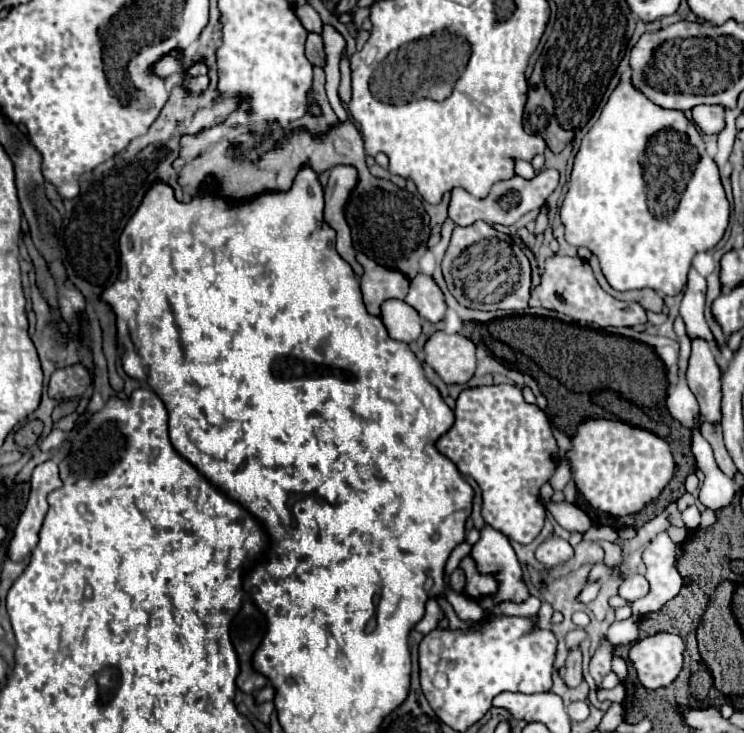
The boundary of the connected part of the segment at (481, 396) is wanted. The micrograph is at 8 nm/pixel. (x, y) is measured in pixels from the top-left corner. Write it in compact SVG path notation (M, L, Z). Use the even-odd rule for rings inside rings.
M491 385L491 387L477 387L467 389L459 395L455 407L455 423L453 427L437 441L437 449L455 463L455 467L463 473L473 477L479 487L483 489L483 519L509 539L517 543L531 543L545 519L545 507L539 503L539 487L551 479L555 473L555 459L557 443L551 431L551 423L547 415L537 407L529 405L521 389L515 385Z

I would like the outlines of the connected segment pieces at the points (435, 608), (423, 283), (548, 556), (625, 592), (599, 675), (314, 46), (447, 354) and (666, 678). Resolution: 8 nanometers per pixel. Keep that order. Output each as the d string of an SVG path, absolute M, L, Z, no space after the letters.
M431 599L431 601L427 603L427 607L425 607L425 615L423 615L423 619L415 625L415 629L421 631L423 635L427 635L429 631L433 631L433 629L439 627L439 621L441 621L441 619L443 619L441 607L439 607L439 603L437 603L435 599Z
M419 273L411 281L409 293L403 301L407 305L411 305L425 321L431 321L431 323L439 323L447 311L441 289L437 287L437 283L431 277L427 277L423 273Z
M553 535L547 541L543 541L537 549L537 559L547 565L547 567L555 567L559 563L565 563L573 557L573 547L569 545L569 541Z
M633 575L633 577L627 577L621 587L619 587L619 595L625 599L625 601L635 601L643 595L649 593L649 583L645 581L643 575Z
M603 639L601 645L599 645L599 649L597 649L597 653L593 655L593 659L591 659L591 663L589 663L589 673L591 673L591 677L595 679L597 689L601 689L601 681L603 681L603 677L605 677L609 671L611 671L611 647L609 647L609 643Z
M311 33L311 35L307 37L305 55L309 57L309 61L311 61L313 65L325 65L325 57L323 57L323 41L321 41L321 35Z
M437 331L425 343L425 355L425 363L431 365L447 385L465 385L477 369L473 341L457 333L449 335L445 331Z
M657 633L653 637L637 641L629 659L641 675L641 685L649 689L671 685L683 665L683 639L671 633Z

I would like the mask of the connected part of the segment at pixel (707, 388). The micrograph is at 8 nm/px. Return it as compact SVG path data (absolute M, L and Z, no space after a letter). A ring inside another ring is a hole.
M693 341L687 383L709 423L721 423L721 371L707 341Z

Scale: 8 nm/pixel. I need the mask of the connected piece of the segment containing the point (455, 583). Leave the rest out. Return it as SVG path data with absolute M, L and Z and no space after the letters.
M457 567L457 569L451 573L449 585L451 585L457 593L463 593L463 589L465 589L465 573L463 573L461 567Z

